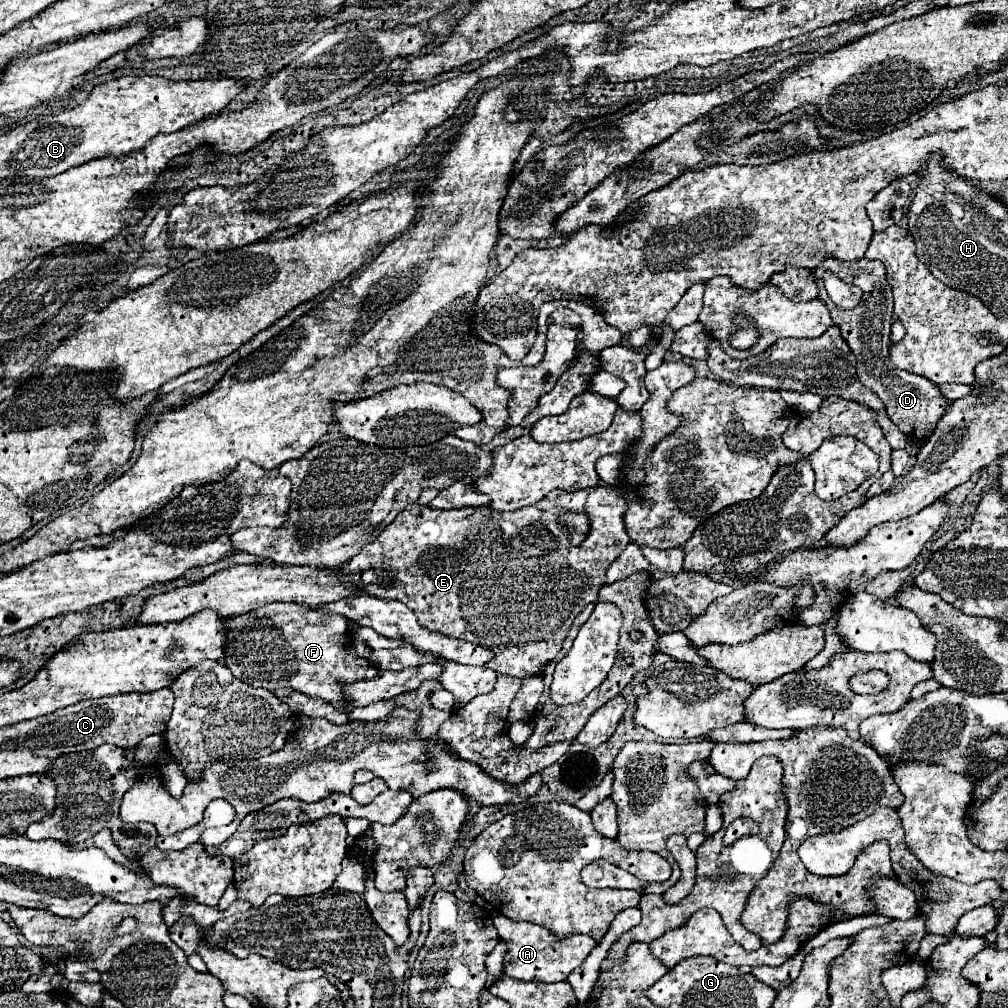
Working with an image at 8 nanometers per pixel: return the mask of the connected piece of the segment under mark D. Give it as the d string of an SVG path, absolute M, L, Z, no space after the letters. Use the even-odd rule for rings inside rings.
M865 258L855 264L823 260L823 268L815 270L815 278L821 288L819 300L823 300L825 306L829 308L833 322L841 328L841 336L847 340L849 348L857 358L857 376L861 384L867 386L873 394L877 394L877 398L885 404L887 416L905 436L909 436L913 442L923 442L935 430L935 424L939 422L939 418L943 416L943 412L949 408L951 402L941 396L939 388L931 380L893 368L893 362L889 358L893 294L891 294L891 286L887 282L883 264L879 264L877 260L865 260ZM827 270L837 274L839 278L851 278L851 282L855 282L863 290L863 298L853 310L841 312L841 308L835 306L833 300L827 296L827 290L823 288L823 274Z

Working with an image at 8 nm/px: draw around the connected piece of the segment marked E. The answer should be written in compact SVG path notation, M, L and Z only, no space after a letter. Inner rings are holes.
M595 486L577 492L555 490L537 504L513 512L497 512L487 506L433 510L429 506L411 504L411 508L405 508L387 528L383 528L379 540L367 544L357 556L353 556L353 560L343 566L343 572L393 568L399 576L395 584L387 584L387 588L367 588L365 594L407 604L415 612L419 624L431 632L495 648L497 656L487 664L495 672L515 678L539 676L561 652L579 612L587 604L597 602L597 592L605 584L607 568L629 544L623 528L625 510L625 492L617 486ZM569 510L585 510L591 518L591 530L581 546L571 546L565 528L557 522L559 514Z

